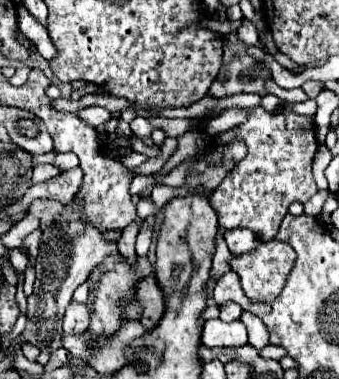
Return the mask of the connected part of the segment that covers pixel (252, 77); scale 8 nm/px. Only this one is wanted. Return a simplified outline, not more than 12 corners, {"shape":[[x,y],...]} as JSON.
{"shape":[[236,31],[224,57],[212,97],[268,95],[270,69],[250,57]]}

